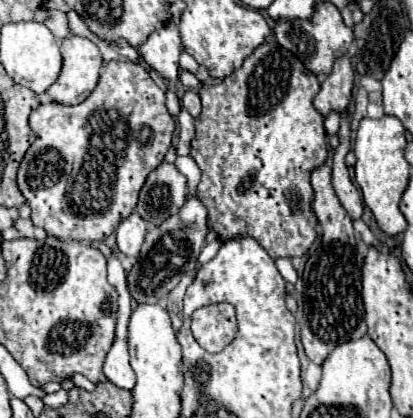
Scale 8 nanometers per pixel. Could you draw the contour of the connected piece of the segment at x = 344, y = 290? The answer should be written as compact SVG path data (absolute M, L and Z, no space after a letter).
M328 165L317 167L311 173L311 185L315 191L313 209L323 227L321 247L309 255L303 283L305 283L305 301L303 301L303 325L301 325L301 343L303 349L315 365L321 365L327 355L335 349L337 339L359 339L367 333L363 319L363 299L361 299L361 265L363 261L357 255L355 235L347 211L341 207L335 189L331 185L332 168Z

